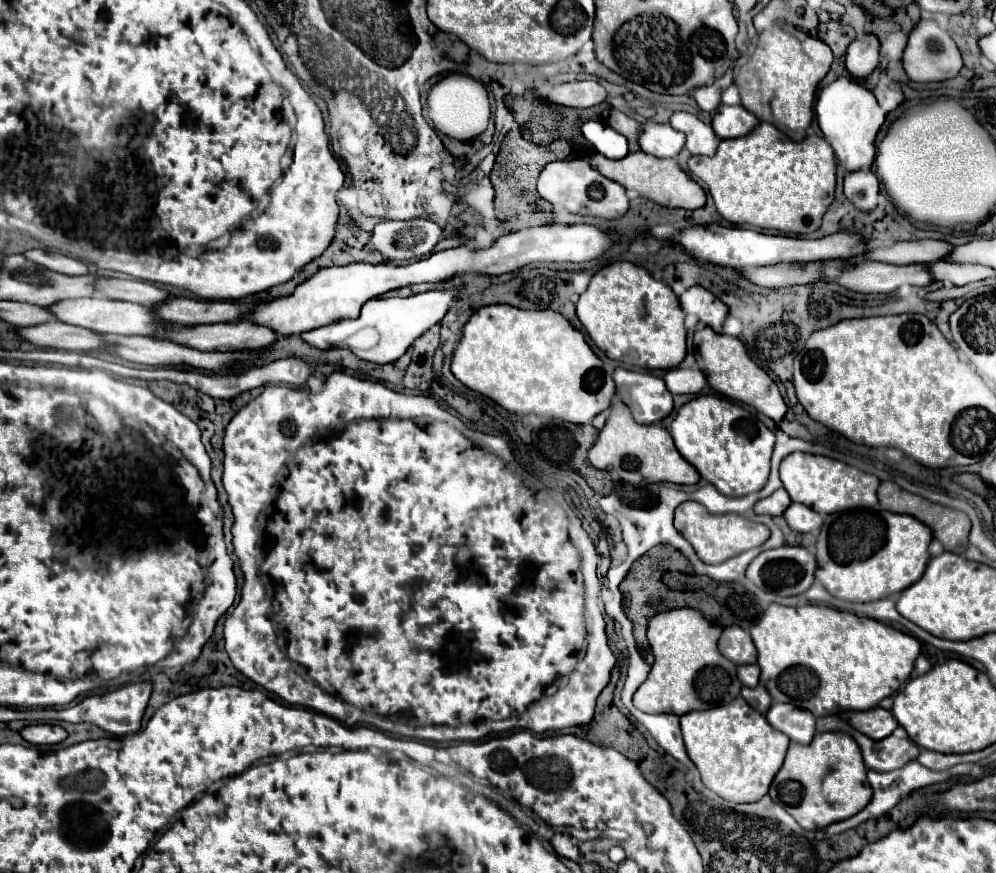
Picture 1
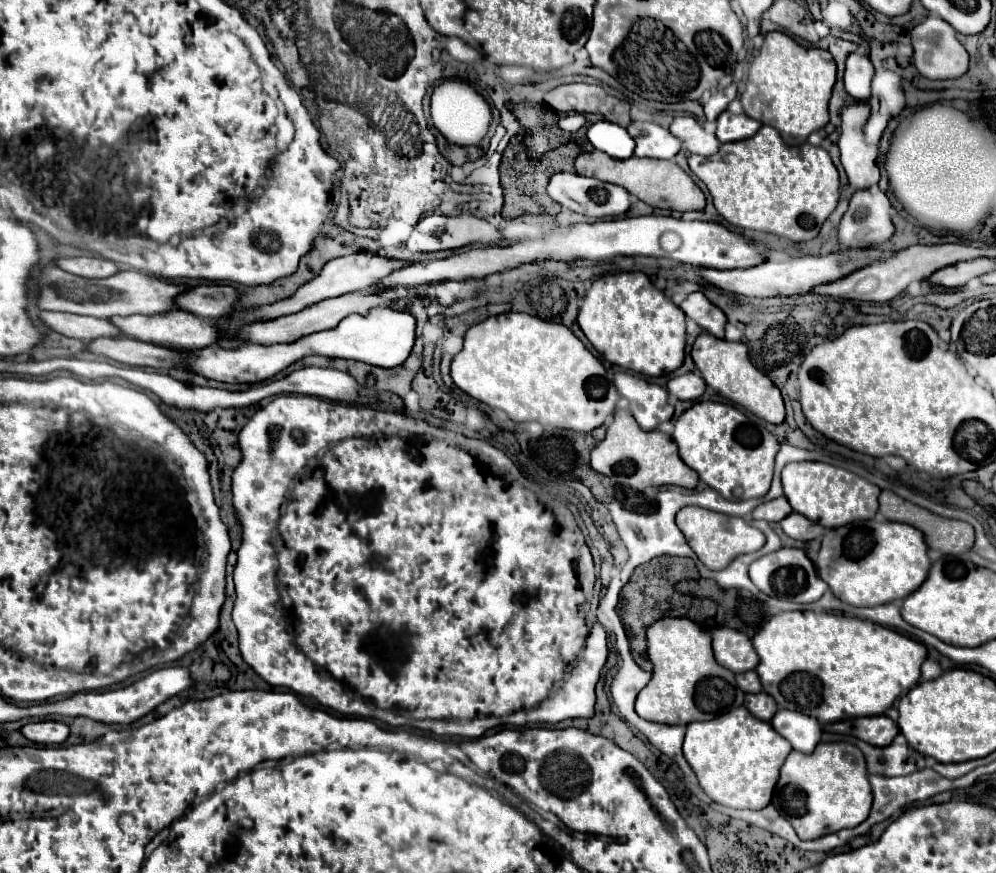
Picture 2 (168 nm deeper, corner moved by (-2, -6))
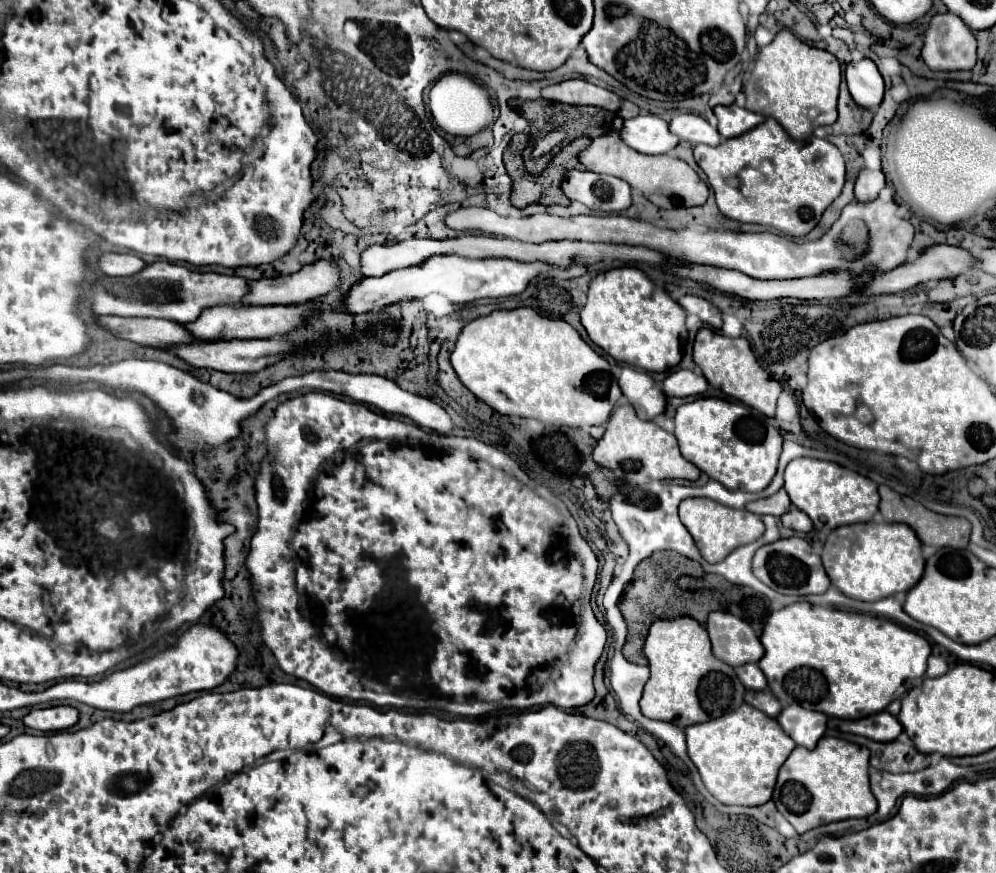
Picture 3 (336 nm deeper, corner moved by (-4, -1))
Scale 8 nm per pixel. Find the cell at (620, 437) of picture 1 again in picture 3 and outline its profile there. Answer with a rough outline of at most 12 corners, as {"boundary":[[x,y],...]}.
{"boundary":[[619,406],[593,460],[629,484],[697,480],[677,438]]}

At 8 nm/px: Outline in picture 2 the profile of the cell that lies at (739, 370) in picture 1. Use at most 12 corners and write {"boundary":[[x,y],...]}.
{"boundary":[[709,333],[691,357],[705,383],[767,423],[783,423],[781,391],[747,347]]}

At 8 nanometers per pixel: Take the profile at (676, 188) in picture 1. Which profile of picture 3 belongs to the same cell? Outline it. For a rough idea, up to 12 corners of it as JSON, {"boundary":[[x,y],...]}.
{"boundary":[[617,132],[579,162],[619,176],[659,208],[703,206],[709,188],[687,162],[631,150]]}

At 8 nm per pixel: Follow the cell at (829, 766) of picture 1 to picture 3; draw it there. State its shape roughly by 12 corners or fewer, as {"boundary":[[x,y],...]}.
{"boundary":[[793,748],[773,802],[799,834],[871,816],[867,748]]}

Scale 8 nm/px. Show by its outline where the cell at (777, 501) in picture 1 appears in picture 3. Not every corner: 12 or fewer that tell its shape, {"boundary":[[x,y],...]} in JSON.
{"boundary":[[787,492],[747,504],[753,514],[783,516],[791,508]]}

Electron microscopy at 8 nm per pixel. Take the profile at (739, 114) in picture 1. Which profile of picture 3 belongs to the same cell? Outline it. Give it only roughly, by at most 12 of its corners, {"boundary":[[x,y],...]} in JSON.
{"boundary":[[717,106],[719,134],[741,136],[765,120],[765,116],[739,108]]}

